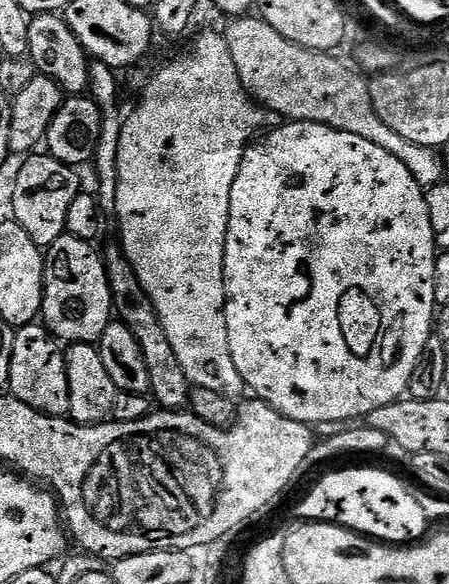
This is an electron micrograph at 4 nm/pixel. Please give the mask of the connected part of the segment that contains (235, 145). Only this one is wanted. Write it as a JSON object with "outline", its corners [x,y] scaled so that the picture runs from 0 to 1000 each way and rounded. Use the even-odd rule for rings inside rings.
{"outline":[[[448,57],[423,91],[405,94],[396,104],[367,111],[332,139],[314,175],[296,187],[296,195],[276,202],[265,231],[265,272],[261,274],[261,361],[256,378],[269,390],[265,418],[278,430],[278,442],[292,450],[310,485],[318,485],[318,498],[341,514],[345,533],[363,553],[363,567],[372,567],[372,580],[390,601],[390,615],[399,615],[399,628],[416,642],[423,661],[459,666],[461,670],[488,670],[488,676],[535,682],[541,673],[541,654],[532,635],[514,622],[514,594],[506,587],[506,546],[501,545],[501,404],[506,402],[506,382],[510,380],[510,354],[514,351],[514,320],[523,320],[523,300],[537,296],[537,274],[546,257],[566,240],[563,221],[572,221],[588,211],[595,200],[592,188],[557,164],[535,139],[526,111],[514,98],[514,87],[501,72],[499,62],[483,57]]]}

